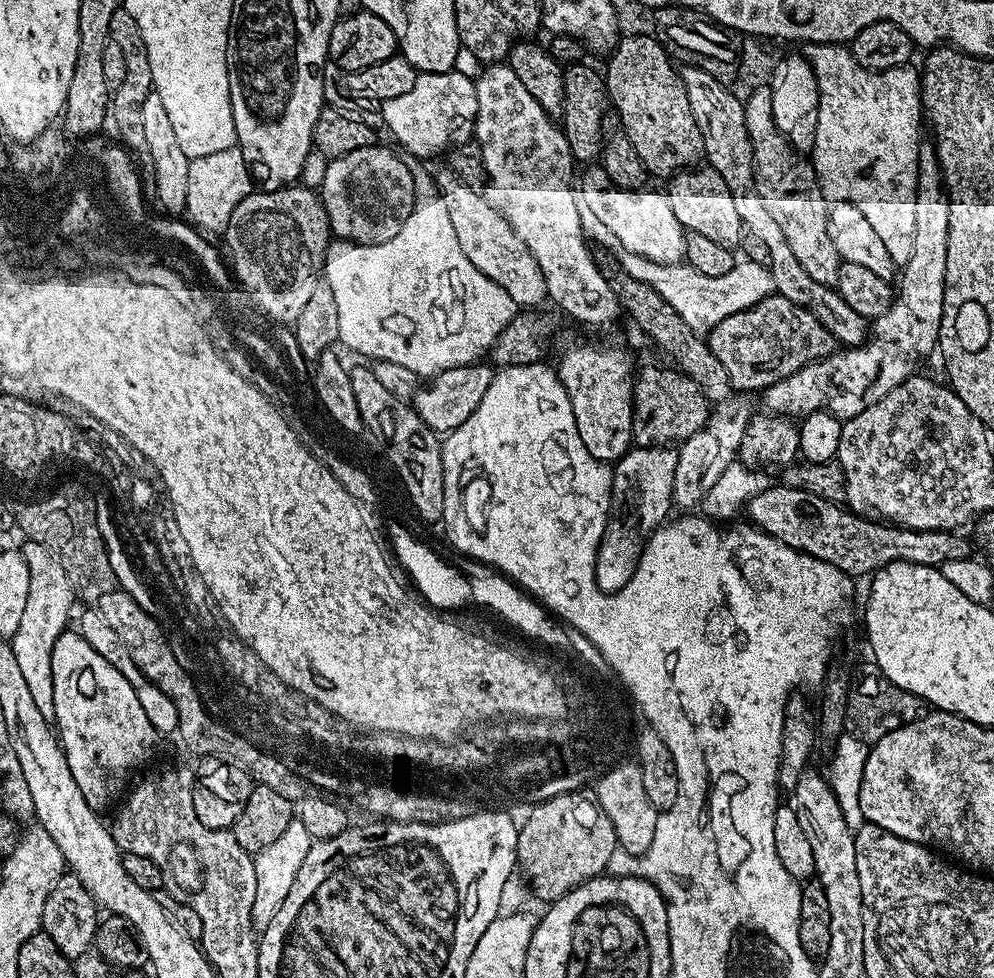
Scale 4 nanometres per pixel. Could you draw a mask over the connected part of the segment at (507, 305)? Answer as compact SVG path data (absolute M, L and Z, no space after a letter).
M411 154L405 155L403 162L407 168L412 170L416 197L414 206L410 210L410 218L406 218L406 222L402 222L402 230L398 230L398 234L394 234L394 238L390 238L390 242L381 244L355 244L352 240L333 239L324 254L322 276L323 279L328 280L331 293L334 294L335 305L338 306L338 330L340 331L339 343L341 345L345 344L350 351L357 352L360 356L369 356L369 361L398 362L398 366L406 366L409 370L414 370L414 374L418 374L421 378L431 378L437 376L439 372L445 372L451 368L465 368L467 364L477 363L483 357L480 355L483 352L485 355L491 349L498 334L502 334L505 326L516 316L518 306L514 302L514 298L510 298L510 294L506 294L506 290L502 290L502 286L498 286L498 282L490 282L490 278L486 278L486 274L482 274L482 270L478 270L478 266L474 266L474 262L470 262L470 258L466 258L466 254L462 254L462 246L458 246L458 237L454 234L450 213L446 210L440 192L436 188L433 173L431 171L428 173L420 165L423 163L418 162L417 157Z

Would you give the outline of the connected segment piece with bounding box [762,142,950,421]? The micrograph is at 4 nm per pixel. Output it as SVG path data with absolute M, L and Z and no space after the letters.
M924 142L920 146L920 169L916 175L914 250L910 262L902 265L898 276L900 288L898 284L890 310L884 316L875 317L870 335L863 344L837 350L763 389L767 411L789 418L803 418L812 412L827 410L845 421L862 414L866 406L882 402L890 390L917 375L920 360L926 359L931 352L933 355L940 343L946 242L950 242L950 202L933 145Z

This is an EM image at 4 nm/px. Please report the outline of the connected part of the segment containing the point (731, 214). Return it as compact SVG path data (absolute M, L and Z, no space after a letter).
M693 166L676 173L667 181L666 195L670 202L670 210L674 210L674 218L688 232L703 234L718 242L718 246L736 250L741 247L742 225L738 218L738 210L734 206L734 194L730 194L730 186L722 182L722 174L711 166Z

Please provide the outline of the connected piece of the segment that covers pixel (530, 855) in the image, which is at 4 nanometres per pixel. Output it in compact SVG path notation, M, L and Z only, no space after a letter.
M583 791L558 794L549 800L539 801L532 813L525 815L525 824L518 828L516 834L516 862L519 871L524 871L532 892L543 902L551 902L562 898L570 890L593 880L607 869L608 864L618 852L614 826L610 826L610 818L601 810L591 795L584 796Z

